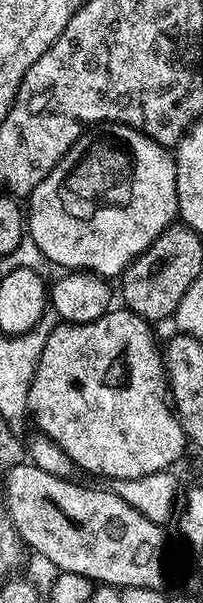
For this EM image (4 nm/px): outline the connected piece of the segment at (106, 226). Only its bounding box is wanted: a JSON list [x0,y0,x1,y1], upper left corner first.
[26,126,179,278]

